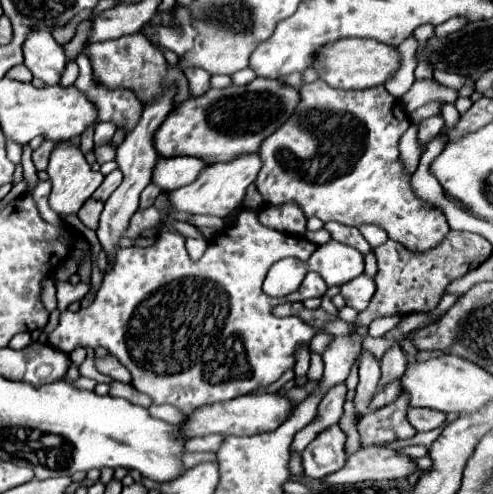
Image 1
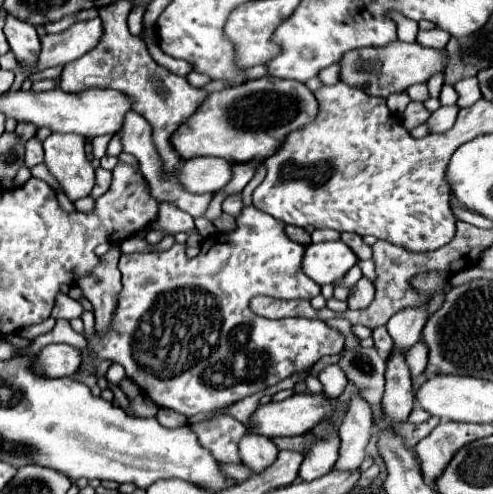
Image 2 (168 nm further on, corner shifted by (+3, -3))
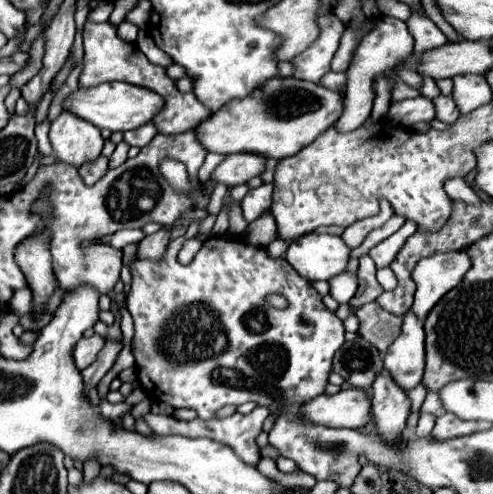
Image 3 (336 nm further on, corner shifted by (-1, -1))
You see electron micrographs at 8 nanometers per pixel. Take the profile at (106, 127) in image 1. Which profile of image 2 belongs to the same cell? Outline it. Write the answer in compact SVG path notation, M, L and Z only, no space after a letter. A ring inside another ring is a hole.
M104 135L104 137L96 137L96 139L92 141L92 155L94 155L94 159L104 157L104 153L106 153L106 145L108 145L110 139L112 139L112 135Z

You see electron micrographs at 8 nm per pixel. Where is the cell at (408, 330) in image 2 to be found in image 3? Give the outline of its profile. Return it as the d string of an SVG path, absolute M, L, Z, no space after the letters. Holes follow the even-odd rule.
M448 251L448 253L434 253L424 257L414 267L414 281L418 285L416 299L412 311L424 319L430 309L454 289L470 269L470 257L464 251Z

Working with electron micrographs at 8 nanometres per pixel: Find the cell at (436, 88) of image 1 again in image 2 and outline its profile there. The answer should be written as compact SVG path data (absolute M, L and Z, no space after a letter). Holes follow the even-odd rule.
M416 83L416 85L410 85L408 89L408 95L410 95L410 99L412 101L426 101L426 99L430 99L430 93L428 93L428 85L426 83Z

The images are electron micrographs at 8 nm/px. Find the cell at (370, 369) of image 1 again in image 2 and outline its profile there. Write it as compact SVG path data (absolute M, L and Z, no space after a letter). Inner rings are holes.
M352 395L350 407L338 429L342 447L340 447L340 459L336 463L336 469L358 469L362 465L364 447L370 439L372 425L374 425L372 405L364 403L360 395Z

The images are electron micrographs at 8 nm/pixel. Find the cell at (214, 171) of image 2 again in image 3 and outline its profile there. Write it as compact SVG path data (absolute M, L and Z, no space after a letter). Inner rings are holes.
M236 153L228 155L212 173L212 179L218 183L226 183L228 187L250 181L260 175L266 167L266 157L260 153Z

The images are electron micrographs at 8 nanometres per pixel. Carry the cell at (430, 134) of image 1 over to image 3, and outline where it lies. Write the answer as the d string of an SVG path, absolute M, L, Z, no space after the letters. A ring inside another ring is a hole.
M440 93L440 95L434 97L432 101L434 101L434 107L436 107L436 119L446 121L446 123L454 123L454 121L460 117L458 107L454 105L452 97L446 97L446 95Z

